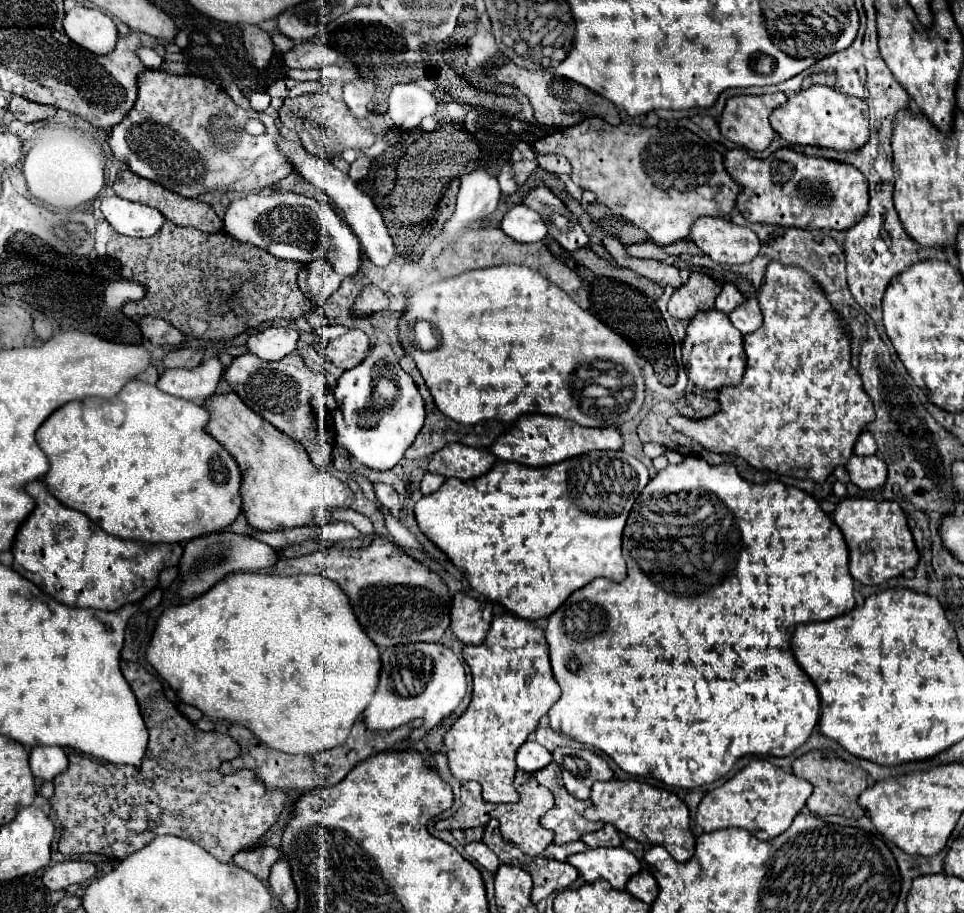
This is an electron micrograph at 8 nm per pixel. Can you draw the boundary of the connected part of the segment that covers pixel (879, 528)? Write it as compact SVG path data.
M846 497L838 503L834 521L842 529L850 549L850 575L862 585L880 585L918 565L920 555L908 529L908 521L896 501L878 503L866 497Z

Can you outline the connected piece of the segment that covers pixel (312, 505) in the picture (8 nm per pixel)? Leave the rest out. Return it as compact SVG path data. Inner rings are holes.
M216 393L206 399L210 413L206 433L230 451L242 473L242 513L246 521L260 531L290 529L310 525L318 507L348 507L354 493L334 475L318 469L304 447L280 433L274 425L246 407L236 393Z

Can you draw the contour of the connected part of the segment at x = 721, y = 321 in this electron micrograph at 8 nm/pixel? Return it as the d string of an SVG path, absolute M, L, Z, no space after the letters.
M710 309L706 313L698 313L688 329L686 337L680 345L682 363L686 363L688 378L702 389L720 389L728 385L738 385L744 377L746 369L746 353L742 345L742 333L728 321L728 315L718 309Z

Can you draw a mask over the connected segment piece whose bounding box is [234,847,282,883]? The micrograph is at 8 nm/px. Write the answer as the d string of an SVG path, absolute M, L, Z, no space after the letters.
M254 847L236 853L234 863L250 873L254 873L260 881L268 881L270 867L282 857L282 851L276 847Z

